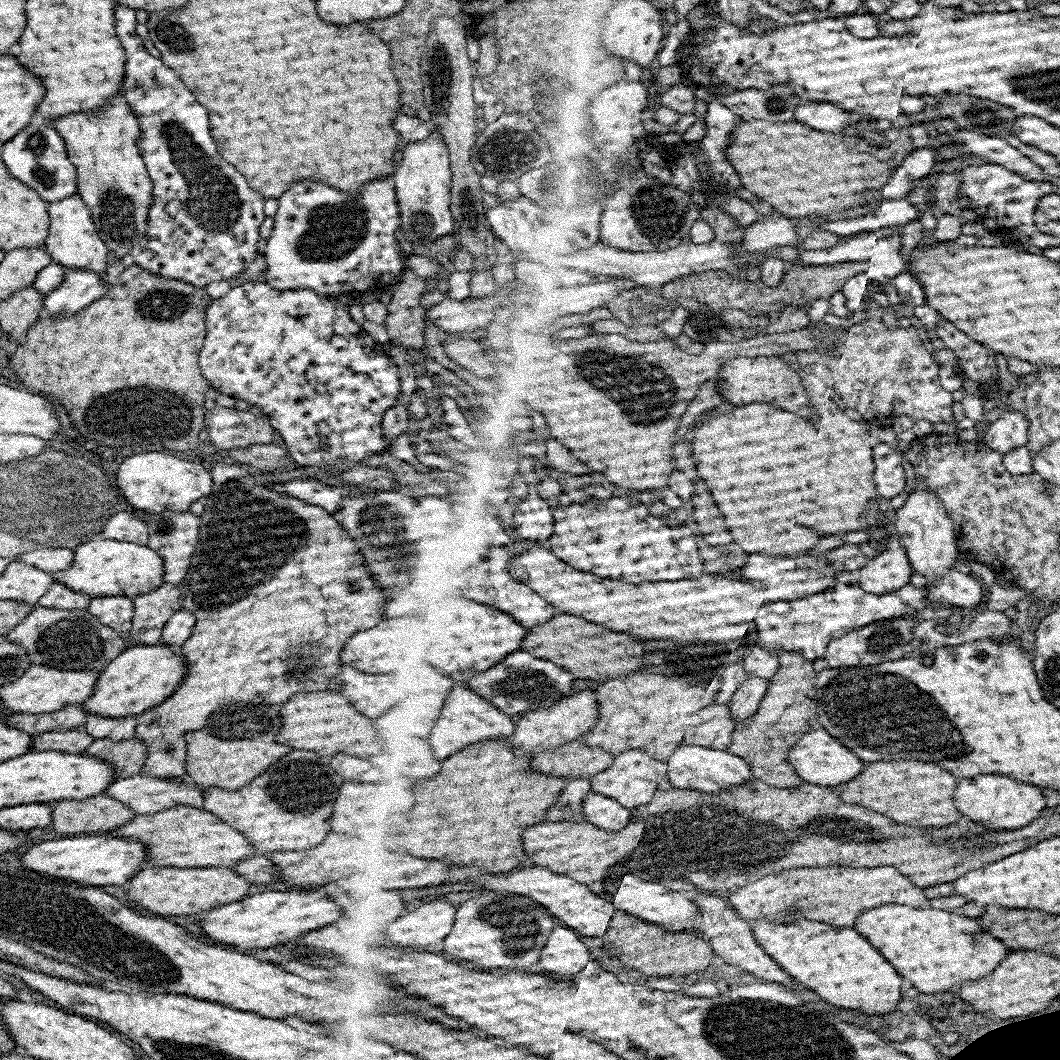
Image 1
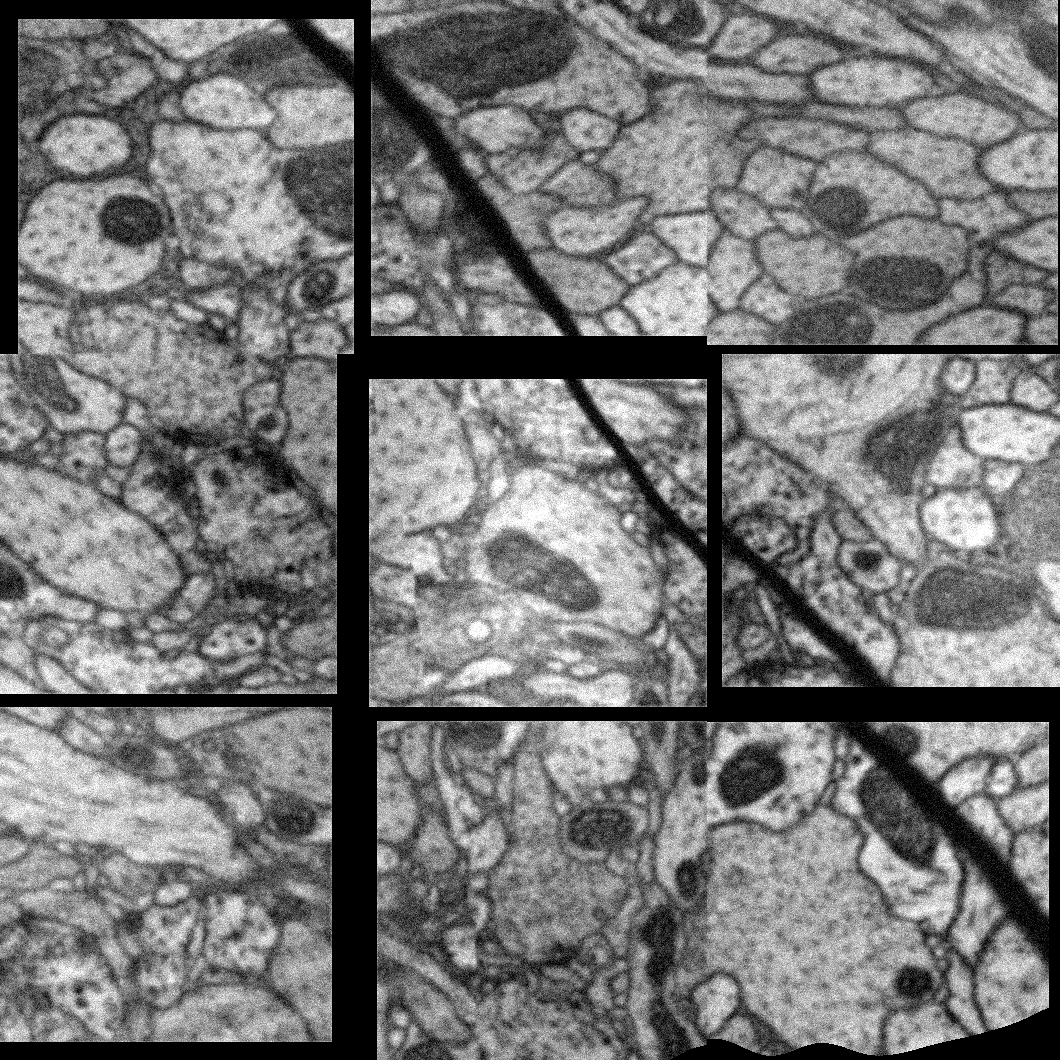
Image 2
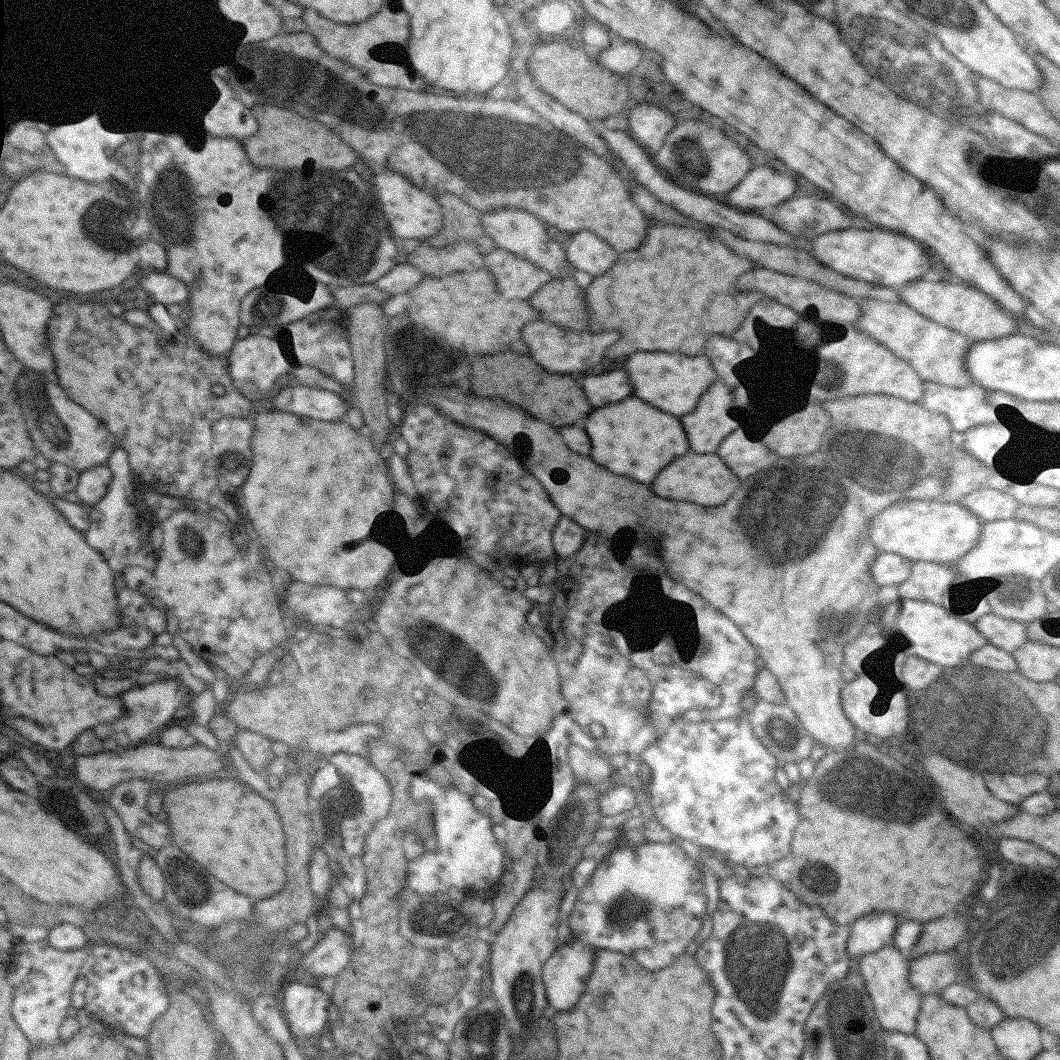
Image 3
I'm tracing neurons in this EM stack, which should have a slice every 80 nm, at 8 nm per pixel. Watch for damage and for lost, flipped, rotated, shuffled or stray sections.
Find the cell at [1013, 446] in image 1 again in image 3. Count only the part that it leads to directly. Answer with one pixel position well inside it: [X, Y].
[95, 484]

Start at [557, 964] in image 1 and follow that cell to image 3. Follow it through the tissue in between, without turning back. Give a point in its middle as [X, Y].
[649, 123]

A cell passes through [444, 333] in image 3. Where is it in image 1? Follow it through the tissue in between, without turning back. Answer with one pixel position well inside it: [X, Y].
[654, 713]

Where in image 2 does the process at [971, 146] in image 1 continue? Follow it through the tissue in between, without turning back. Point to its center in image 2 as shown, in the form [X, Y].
[55, 675]

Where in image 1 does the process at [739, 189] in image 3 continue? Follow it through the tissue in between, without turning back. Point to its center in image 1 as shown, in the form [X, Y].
[429, 923]

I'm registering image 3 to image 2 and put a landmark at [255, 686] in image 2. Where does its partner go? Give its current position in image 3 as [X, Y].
[182, 744]

